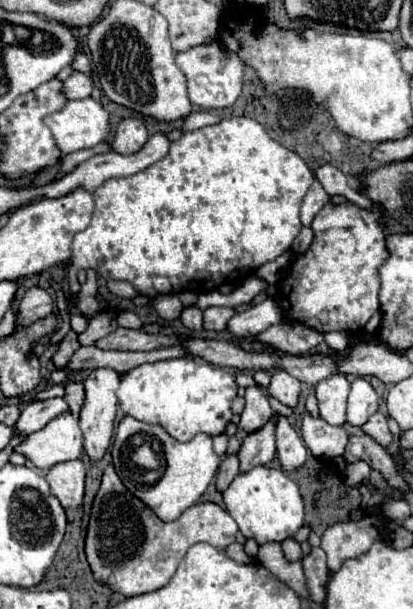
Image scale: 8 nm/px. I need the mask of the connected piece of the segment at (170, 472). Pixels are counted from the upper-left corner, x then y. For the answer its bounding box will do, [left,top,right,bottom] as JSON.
[113,417,221,521]

